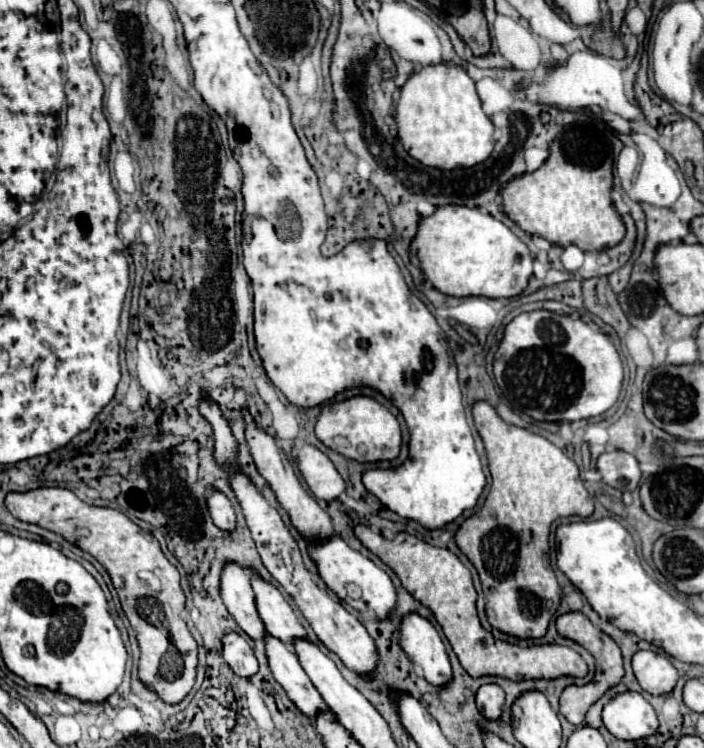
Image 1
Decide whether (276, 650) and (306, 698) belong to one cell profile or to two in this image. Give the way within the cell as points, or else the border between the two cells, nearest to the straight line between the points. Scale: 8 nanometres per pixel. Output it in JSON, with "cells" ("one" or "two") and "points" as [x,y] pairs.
{"cells":"one","points":[[284,675]]}

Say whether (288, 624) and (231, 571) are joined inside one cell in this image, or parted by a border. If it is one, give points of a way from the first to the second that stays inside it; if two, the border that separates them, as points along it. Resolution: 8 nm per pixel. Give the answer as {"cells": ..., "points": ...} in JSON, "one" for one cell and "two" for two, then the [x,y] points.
{"cells":"two","points":[[248,569],[248,573],[250,574],[251,586],[255,595],[257,612],[259,613],[261,620],[265,623],[266,633]]}

